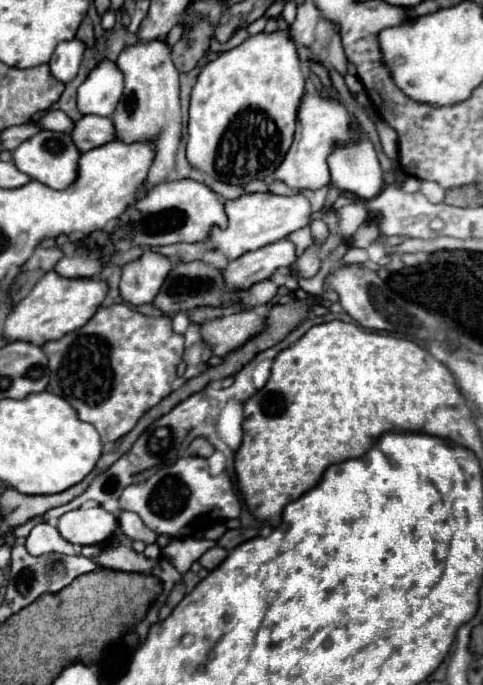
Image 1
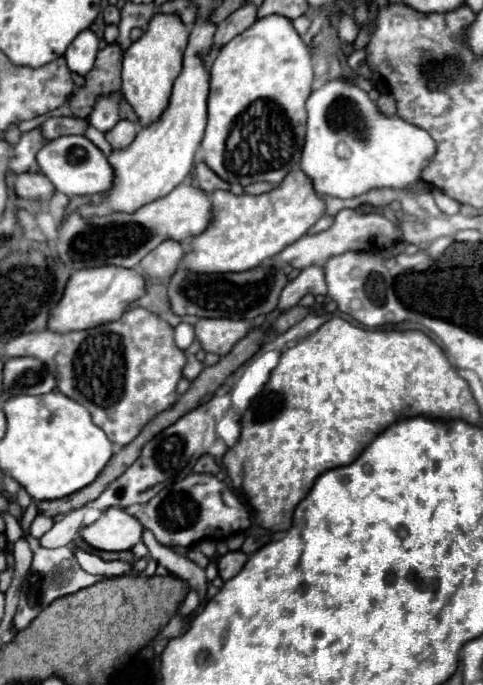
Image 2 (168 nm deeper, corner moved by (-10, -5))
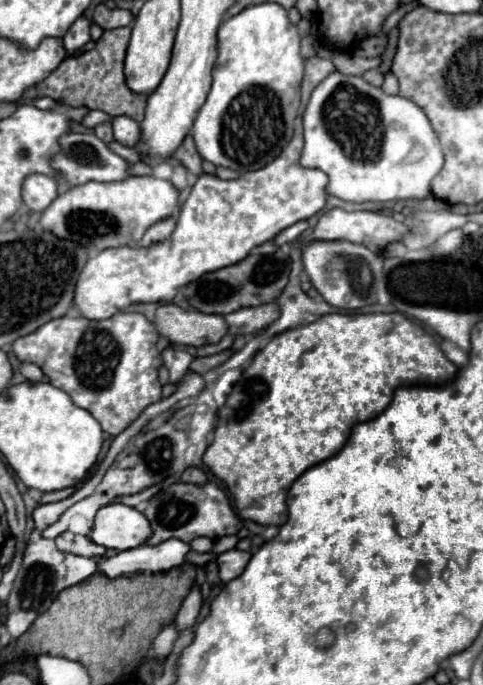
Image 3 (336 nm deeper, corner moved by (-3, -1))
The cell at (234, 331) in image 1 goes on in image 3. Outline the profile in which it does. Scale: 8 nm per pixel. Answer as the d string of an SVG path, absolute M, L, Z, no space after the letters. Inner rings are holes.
M161 304L153 320L159 336L177 346L203 346L219 342L227 324L221 316L207 316L195 310L183 310L175 304Z

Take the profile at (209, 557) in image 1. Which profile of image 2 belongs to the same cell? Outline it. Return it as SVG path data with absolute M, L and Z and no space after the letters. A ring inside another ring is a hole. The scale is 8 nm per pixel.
M240 550L224 554L220 558L220 562L218 562L218 574L220 574L220 578L222 580L230 580L232 576L236 576L242 570L242 566L246 564L246 560L248 560L248 556L244 552L240 552Z

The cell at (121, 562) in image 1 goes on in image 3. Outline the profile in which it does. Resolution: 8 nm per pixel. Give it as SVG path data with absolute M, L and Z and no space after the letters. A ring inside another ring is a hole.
M63 532L61 536L55 538L55 544L61 552L67 552L67 554L77 554L77 556L85 556L85 558L97 558L97 556L103 556L105 554L105 546L99 546L95 544L91 538L87 536L77 536L77 534L71 534L71 532Z

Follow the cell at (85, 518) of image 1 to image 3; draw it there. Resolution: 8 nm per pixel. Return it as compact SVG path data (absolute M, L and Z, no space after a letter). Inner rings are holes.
M109 504L101 508L95 516L91 540L105 548L115 548L123 552L127 548L137 548L151 536L151 524L147 516L125 504Z

